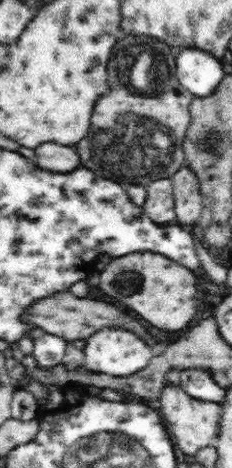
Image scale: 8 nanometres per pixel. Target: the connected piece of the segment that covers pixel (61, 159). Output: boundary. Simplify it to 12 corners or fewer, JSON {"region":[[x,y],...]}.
{"region":[[44,143],[36,149],[36,165],[48,171],[78,169],[78,153]]}

